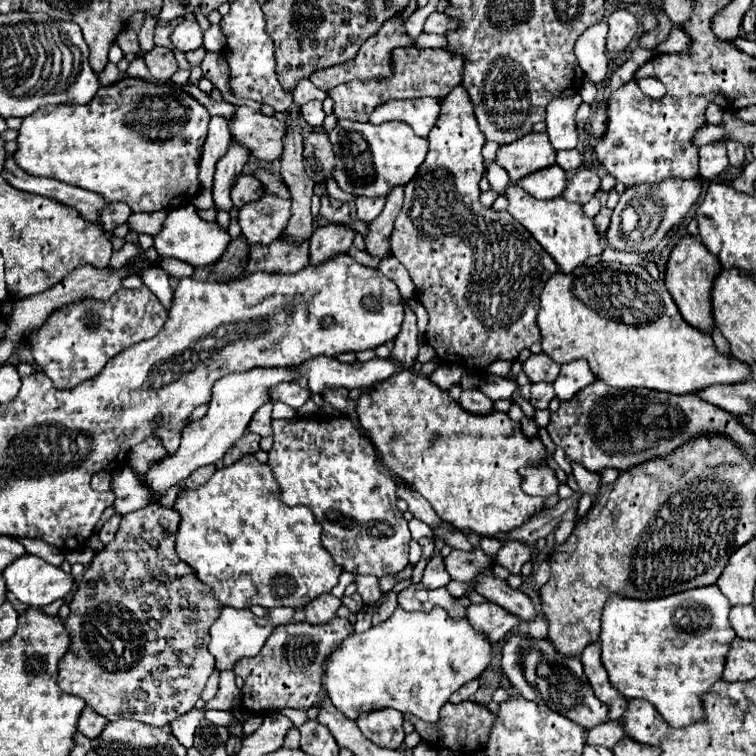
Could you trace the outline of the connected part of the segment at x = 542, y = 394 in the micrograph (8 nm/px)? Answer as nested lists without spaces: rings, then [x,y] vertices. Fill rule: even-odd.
[[[539,382],[539,384],[533,384],[533,386],[531,386],[531,398],[529,398],[529,402],[531,402],[535,408],[547,408],[549,402],[553,400],[553,396],[555,396],[553,384]]]

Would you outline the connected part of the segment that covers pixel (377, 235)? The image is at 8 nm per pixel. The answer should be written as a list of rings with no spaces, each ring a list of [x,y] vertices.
[[[391,188],[391,196],[387,196],[383,212],[369,224],[369,236],[365,238],[369,254],[379,258],[385,258],[389,254],[389,238],[401,206],[403,206],[403,188]]]

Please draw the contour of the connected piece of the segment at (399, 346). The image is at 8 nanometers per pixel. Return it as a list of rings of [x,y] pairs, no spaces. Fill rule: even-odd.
[[[405,302],[405,320],[401,326],[399,336],[393,342],[393,358],[397,358],[399,362],[403,362],[407,368],[413,366],[415,358],[417,358],[417,350],[419,350],[419,340],[417,340],[417,318],[411,310],[411,306]]]

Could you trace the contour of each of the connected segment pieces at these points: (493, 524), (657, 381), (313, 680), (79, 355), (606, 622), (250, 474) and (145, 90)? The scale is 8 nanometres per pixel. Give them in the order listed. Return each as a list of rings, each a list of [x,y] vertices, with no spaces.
[[[401,370],[381,384],[375,384],[371,394],[359,398],[357,416],[361,428],[381,452],[383,464],[429,500],[441,520],[455,524],[459,530],[471,530],[479,536],[497,536],[499,532],[519,528],[519,524],[525,524],[533,514],[545,508],[541,496],[527,496],[523,492],[519,468],[527,464],[545,464],[549,450],[539,436],[527,440],[519,422],[513,422],[505,412],[495,410],[491,416],[471,416],[471,412],[463,412],[463,408],[451,400],[447,390],[441,390],[429,378],[413,376],[413,370]]]
[[[599,262],[595,266],[581,266],[577,268],[573,274],[565,274],[565,272],[555,272],[543,292],[541,292],[541,308],[539,308],[539,314],[537,314],[537,324],[539,324],[539,330],[541,330],[541,346],[543,346],[543,352],[547,356],[551,356],[555,362],[559,364],[565,364],[565,362],[573,362],[573,360],[579,360],[579,358],[585,358],[591,366],[591,372],[603,380],[607,386],[613,386],[613,388],[651,388],[651,390],[661,390],[661,392],[669,392],[669,394],[695,394],[695,392],[701,392],[703,388],[709,388],[713,384],[737,384],[737,382],[743,382],[751,376],[751,370],[747,364],[737,360],[731,354],[721,354],[717,350],[717,346],[713,344],[711,336],[707,332],[701,332],[697,328],[693,328],[689,322],[683,320],[683,316],[679,314],[677,310],[677,304],[673,302],[669,290],[665,288],[663,280],[661,278],[653,278],[643,266],[639,264],[631,264],[631,266],[625,266],[621,262]]]
[[[333,618],[327,624],[281,624],[267,638],[267,644],[253,658],[243,658],[235,664],[235,674],[243,678],[243,708],[251,714],[271,714],[281,708],[309,710],[321,692],[323,666],[337,644],[351,632],[351,624],[345,618]]]
[[[121,288],[105,302],[81,300],[71,304],[71,308],[61,308],[47,318],[43,328],[29,332],[23,340],[31,348],[33,360],[55,388],[75,388],[77,384],[97,376],[101,368],[121,350],[153,338],[165,324],[167,310],[159,298],[149,290],[127,290]]]
[[[717,584],[649,602],[611,596],[603,608],[599,638],[601,662],[609,674],[609,682],[627,698],[649,700],[673,728],[685,728],[703,720],[703,696],[721,678],[731,640],[737,638],[729,624],[729,612],[731,604]]]
[[[253,454],[243,456],[231,466],[217,468],[211,480],[197,490],[181,490],[175,508],[179,508],[181,514],[175,550],[179,558],[195,570],[197,578],[213,588],[223,606],[249,608],[259,604],[263,608],[299,608],[329,592],[343,572],[331,556],[327,556],[321,544],[323,530],[315,516],[311,516],[311,510],[283,504],[279,500],[279,484],[275,484],[269,464],[261,464]]]
[[[123,78],[117,84],[101,86],[89,104],[61,104],[39,108],[23,118],[19,128],[19,150],[15,162],[33,176],[55,178],[101,194],[107,202],[125,202],[133,212],[173,210],[191,204],[201,190],[199,158],[207,136],[209,112],[179,84],[153,84],[141,78]]]

